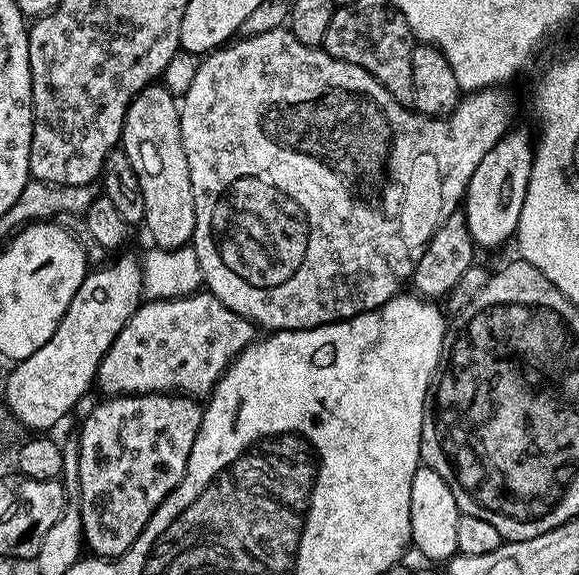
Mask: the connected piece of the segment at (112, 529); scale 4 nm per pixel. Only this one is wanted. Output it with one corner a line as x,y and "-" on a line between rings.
162,393
159,395
117,395
114,397
105,397
100,400
102,403
86,417
81,423
81,439
76,440
77,452
79,453
79,489
81,490
81,524
85,534
83,543
86,548
89,547
94,556
99,559
118,559
143,533
147,521
159,509
159,505
168,495
177,488
179,481
185,476
185,462
191,453
191,445
195,445
195,437
199,433
201,424
202,404
196,398
180,393

